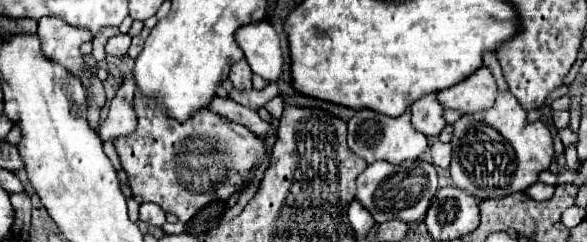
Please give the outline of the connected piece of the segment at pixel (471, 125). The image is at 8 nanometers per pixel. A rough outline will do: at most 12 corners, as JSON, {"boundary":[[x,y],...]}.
{"boundary":[[498,91],[454,123],[450,173],[480,199],[550,167],[550,129]]}

